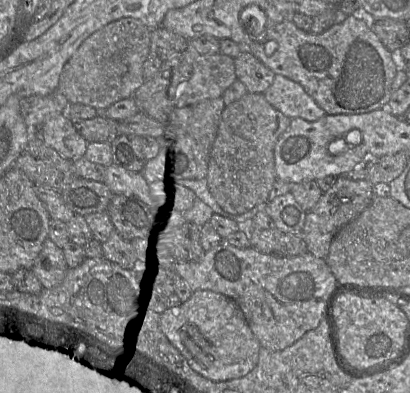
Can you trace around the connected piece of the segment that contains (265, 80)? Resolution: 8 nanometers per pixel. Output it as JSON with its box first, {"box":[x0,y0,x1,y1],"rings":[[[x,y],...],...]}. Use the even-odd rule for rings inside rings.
{"box":[234,50,275,93],"rings":[[[242,50],[234,58],[237,79],[244,84],[248,93],[264,93],[273,82],[275,74],[257,57]]]}

